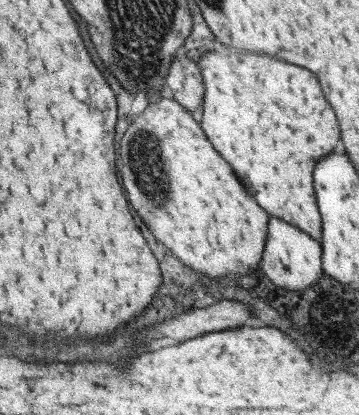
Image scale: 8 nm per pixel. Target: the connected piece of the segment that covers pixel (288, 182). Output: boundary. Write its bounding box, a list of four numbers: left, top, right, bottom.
[199,42,340,243]

